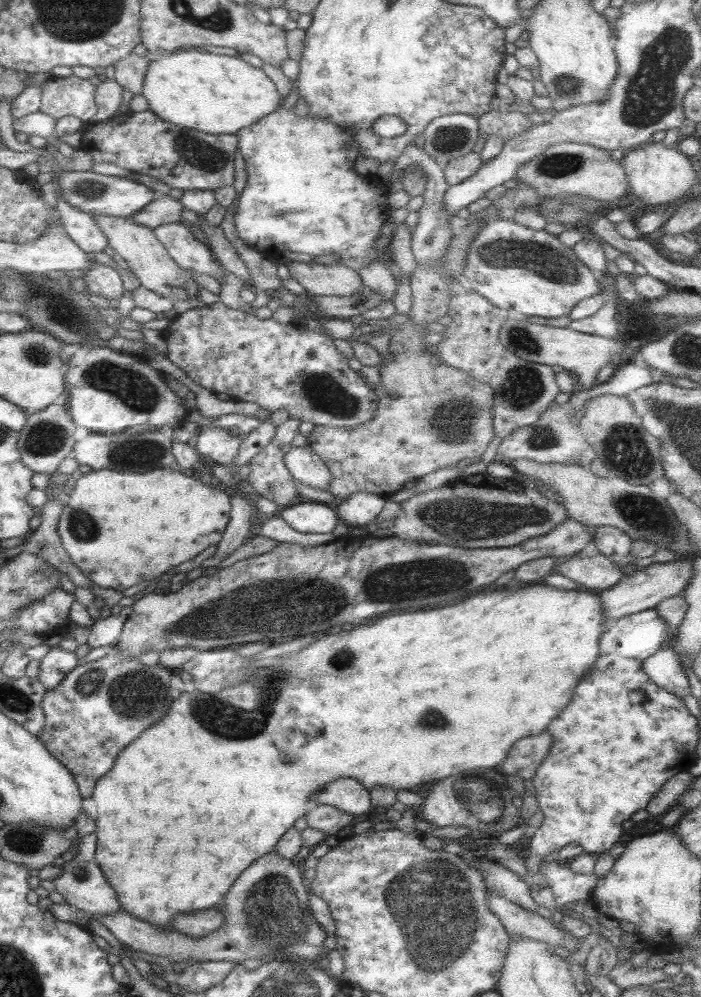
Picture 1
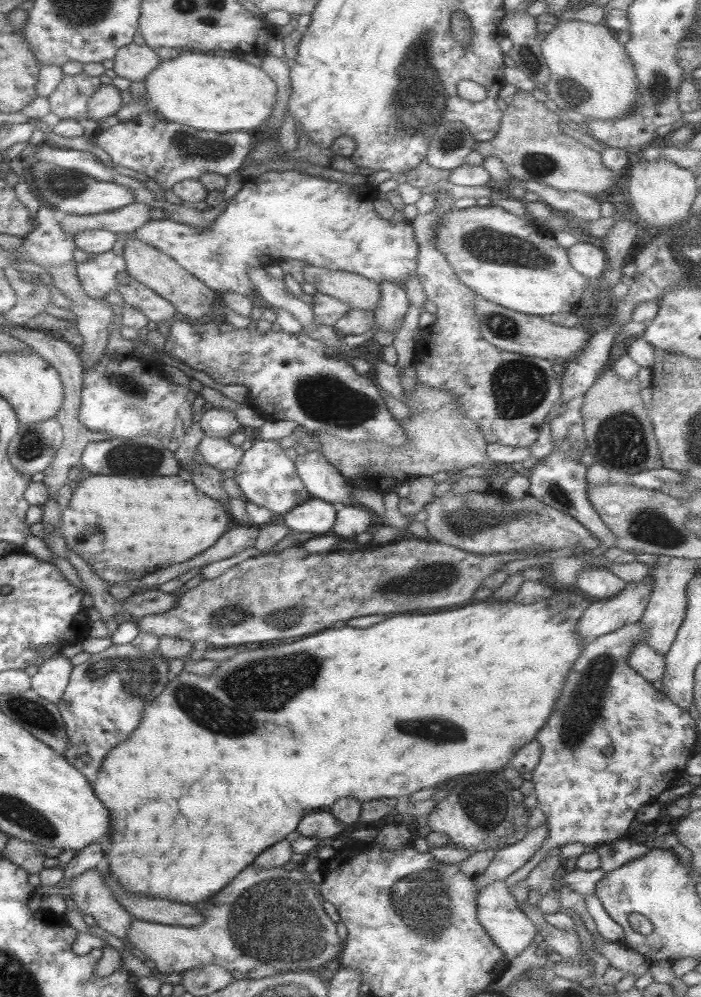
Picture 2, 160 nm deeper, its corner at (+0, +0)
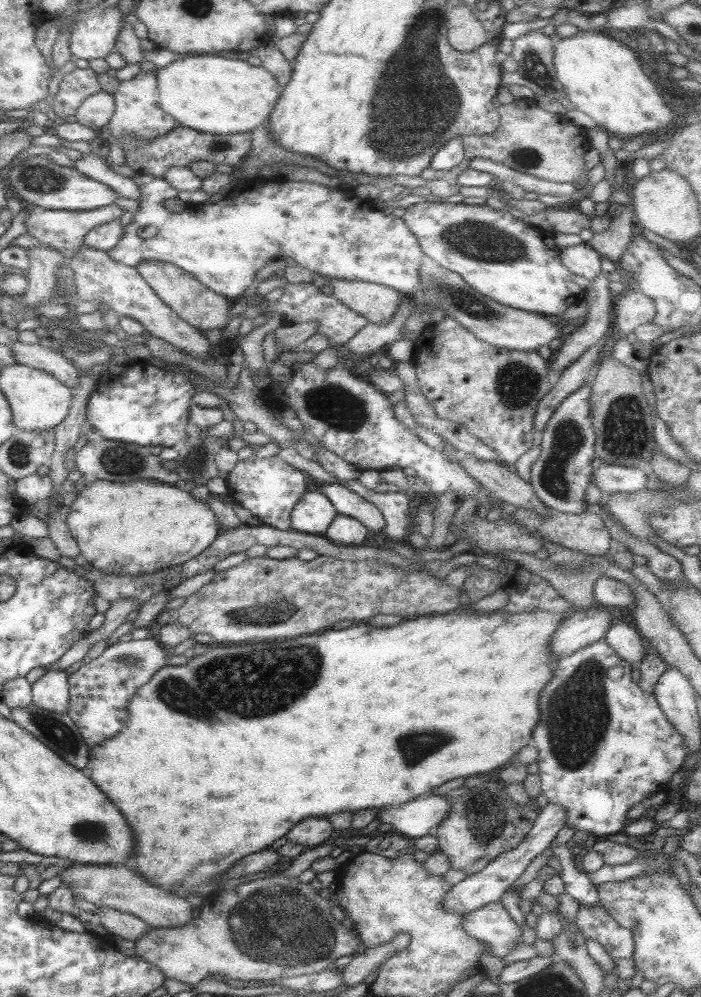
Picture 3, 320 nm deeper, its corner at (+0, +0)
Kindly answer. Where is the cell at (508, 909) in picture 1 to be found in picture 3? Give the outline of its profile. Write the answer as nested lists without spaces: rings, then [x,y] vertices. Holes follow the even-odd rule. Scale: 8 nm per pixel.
[[[499,901],[465,913],[460,920],[462,929],[471,938],[488,944],[493,956],[505,956],[520,942],[521,928]]]

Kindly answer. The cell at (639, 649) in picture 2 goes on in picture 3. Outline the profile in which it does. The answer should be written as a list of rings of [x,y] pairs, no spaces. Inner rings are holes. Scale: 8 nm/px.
[[[613,621],[602,639],[619,658],[634,668],[643,660],[646,644],[630,621]]]

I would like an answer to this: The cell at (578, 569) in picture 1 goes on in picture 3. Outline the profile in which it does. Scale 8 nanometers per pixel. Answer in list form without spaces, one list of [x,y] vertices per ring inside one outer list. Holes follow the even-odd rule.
[[[599,576],[594,582],[592,595],[596,606],[629,610],[634,604],[634,596],[629,587],[612,578]]]

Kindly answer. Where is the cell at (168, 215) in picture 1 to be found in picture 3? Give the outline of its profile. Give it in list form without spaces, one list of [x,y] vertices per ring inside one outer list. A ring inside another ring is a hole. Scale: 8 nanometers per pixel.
[[[111,203],[107,206],[81,212],[50,211],[29,206],[26,207],[25,211],[26,215],[23,218],[25,232],[39,242],[39,245],[55,249],[55,251],[58,251],[66,260],[69,260],[79,252],[84,234],[87,234],[90,228],[113,219],[119,219],[123,210]]]

